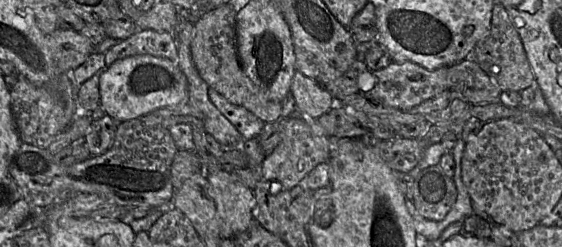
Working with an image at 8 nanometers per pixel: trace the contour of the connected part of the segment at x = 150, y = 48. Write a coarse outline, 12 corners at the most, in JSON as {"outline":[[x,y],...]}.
{"outline":[[136,31],[105,54],[117,60],[152,55],[175,63],[177,45],[169,32]]}

